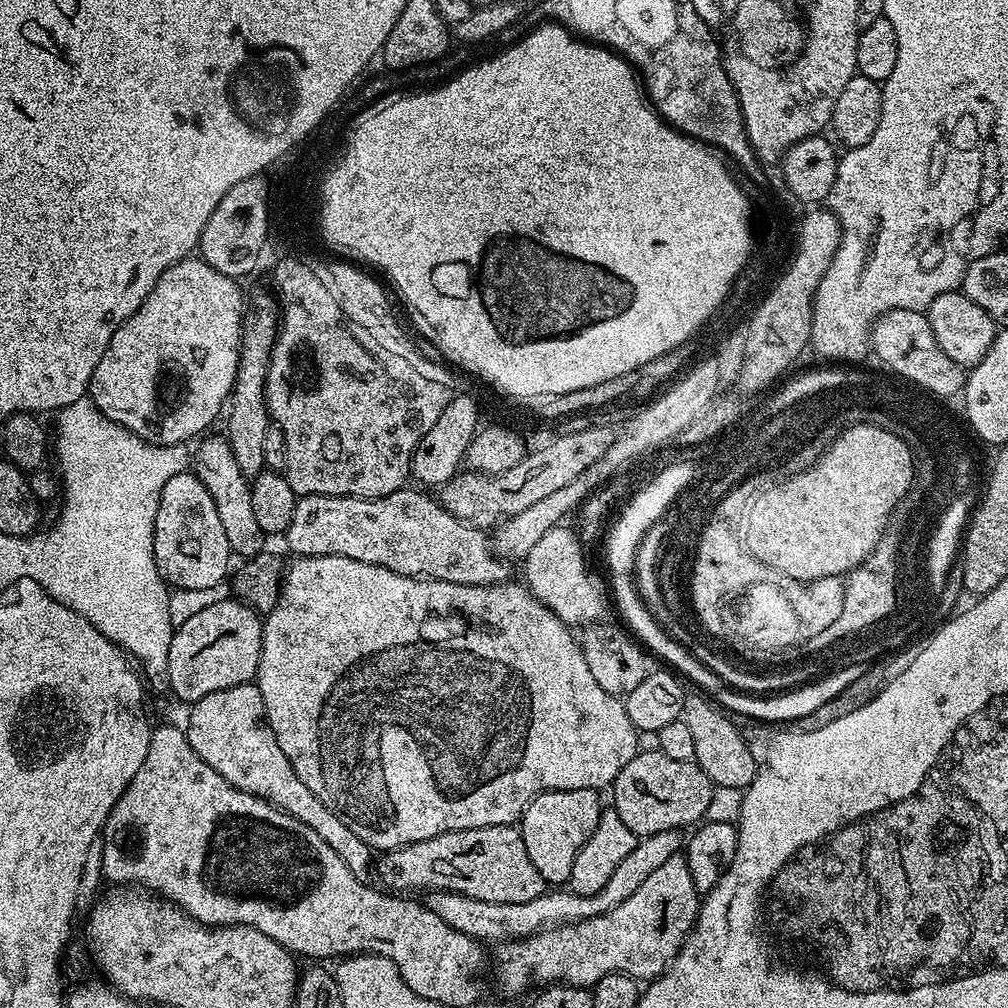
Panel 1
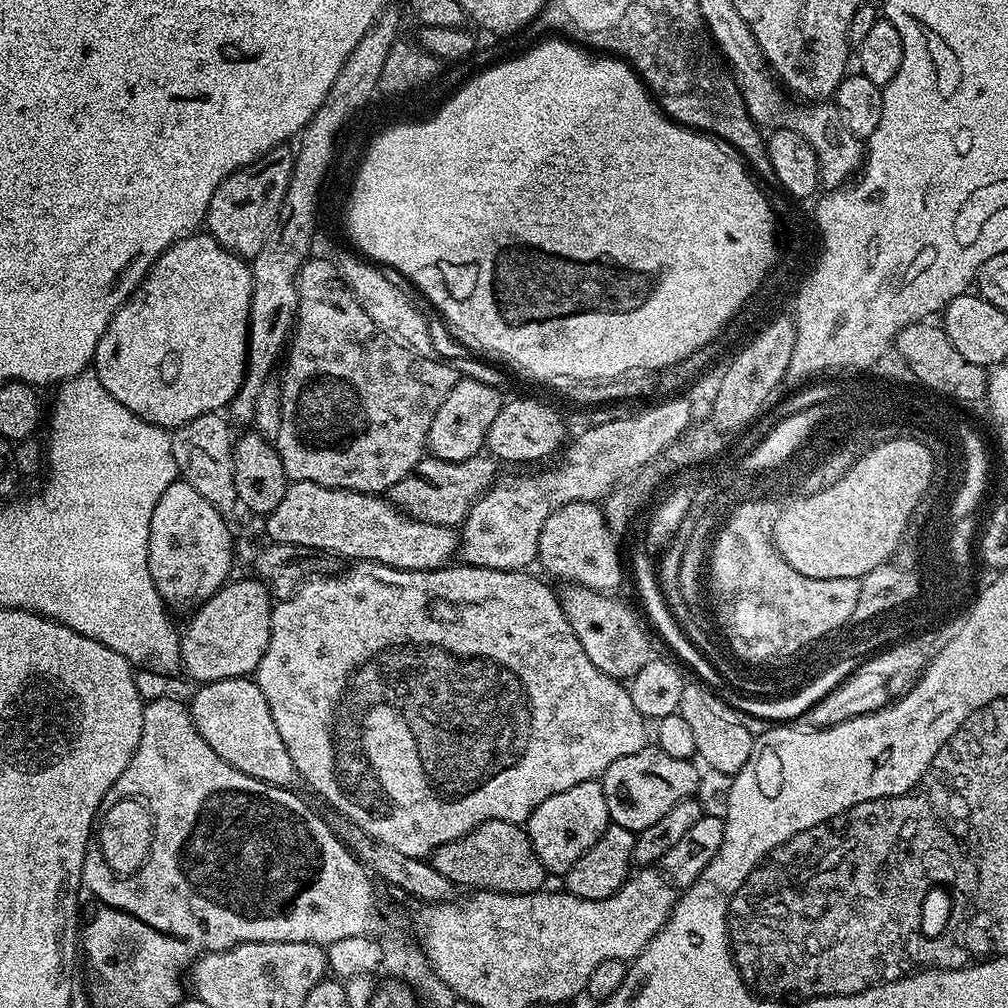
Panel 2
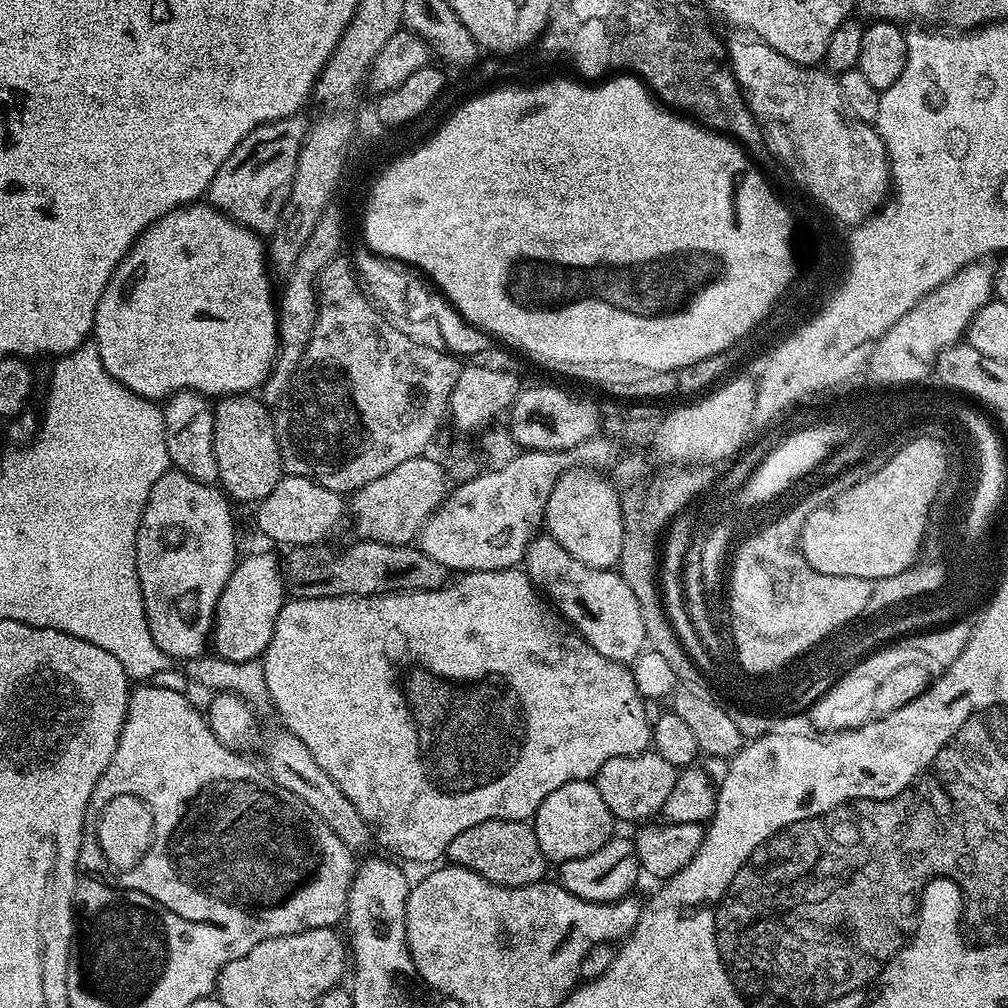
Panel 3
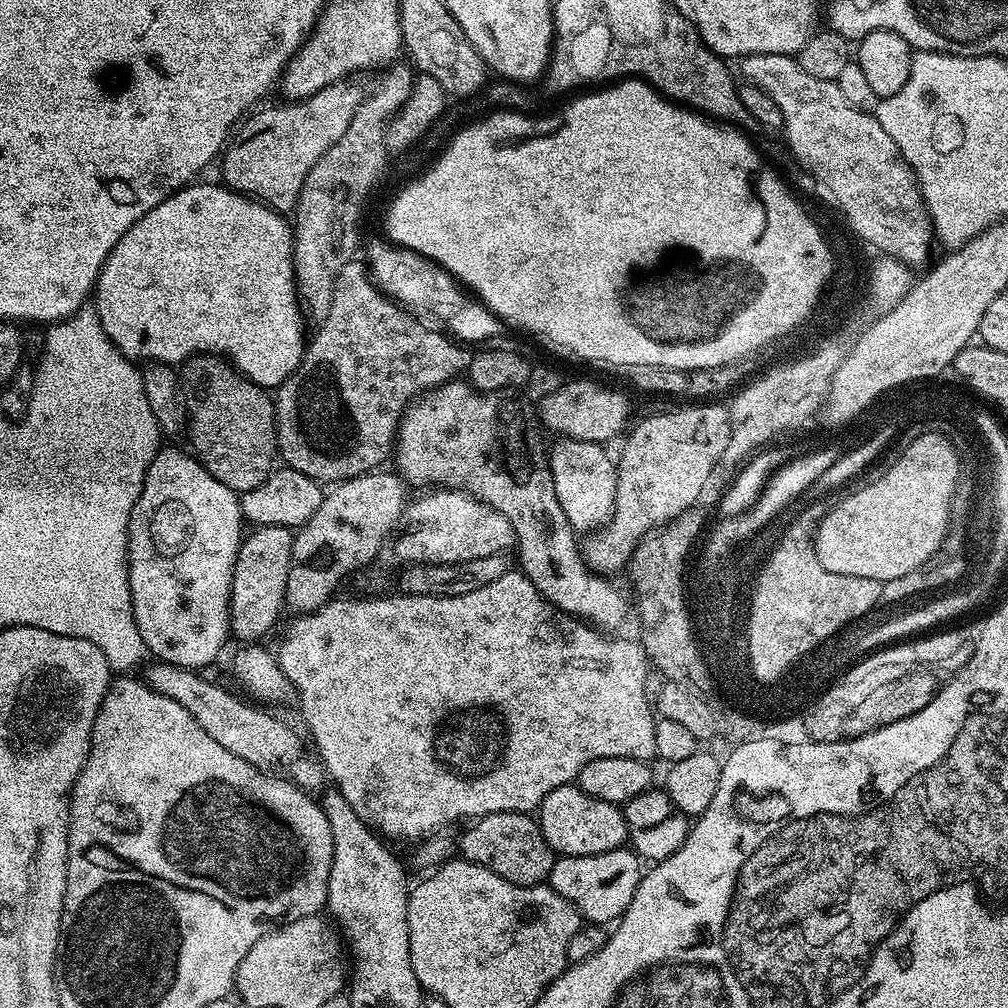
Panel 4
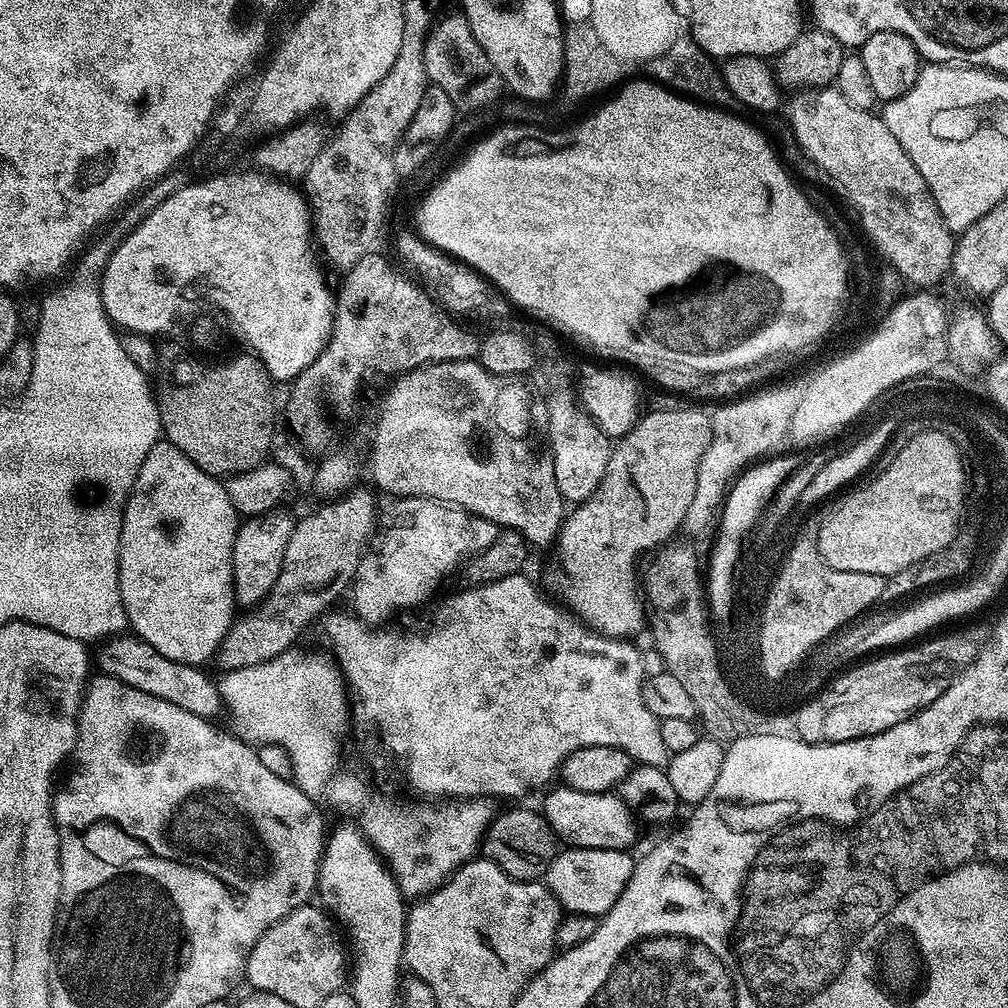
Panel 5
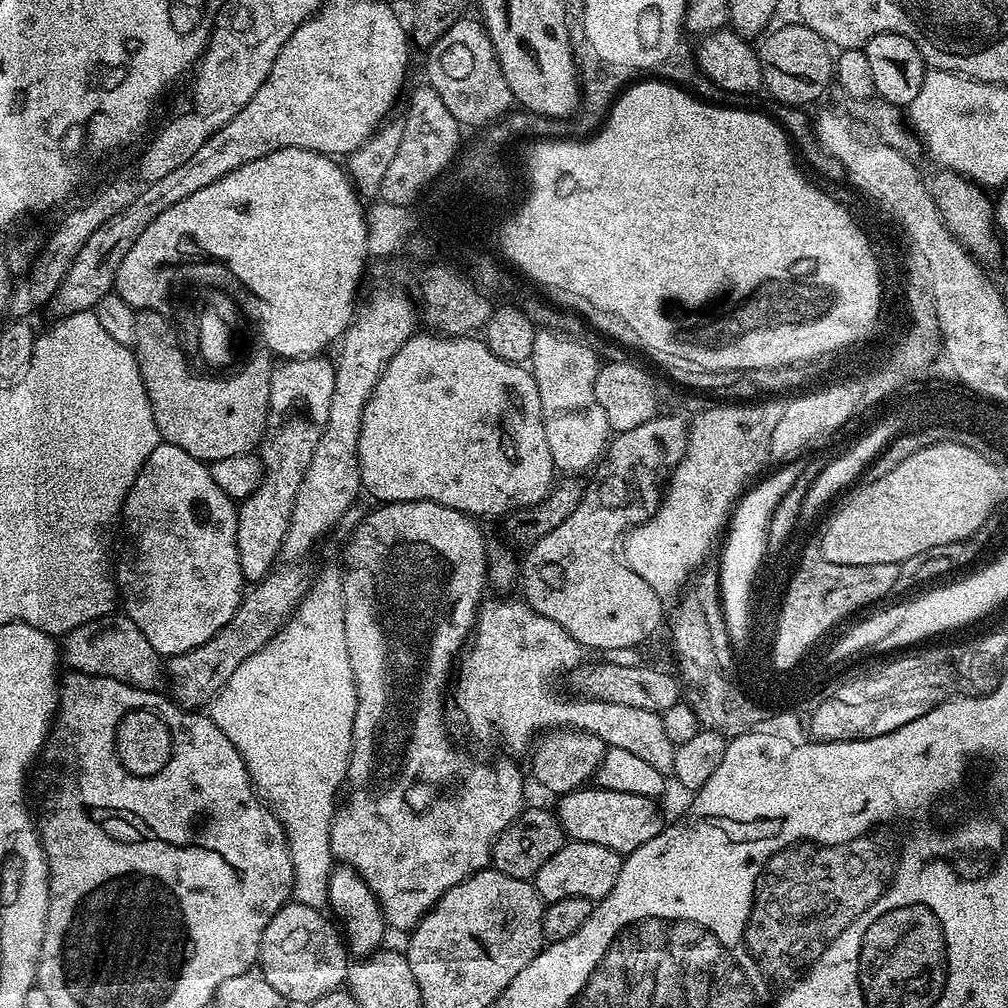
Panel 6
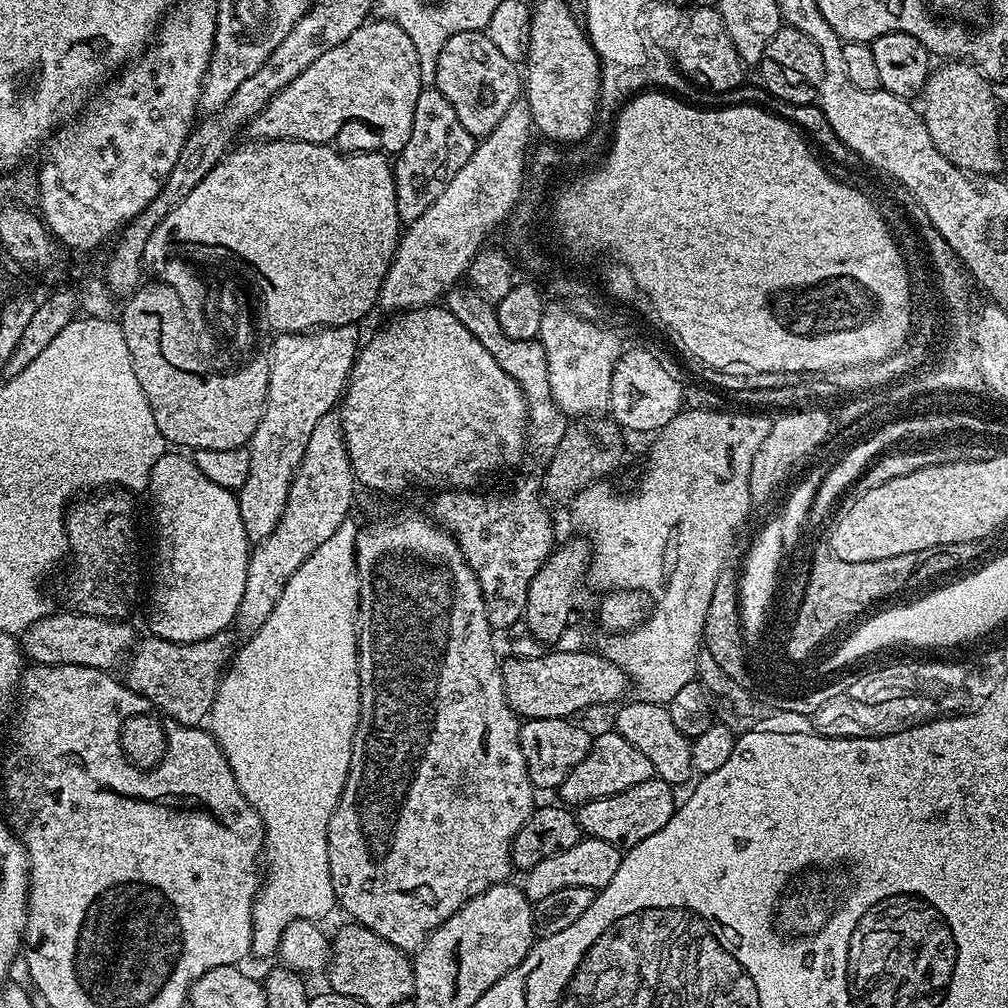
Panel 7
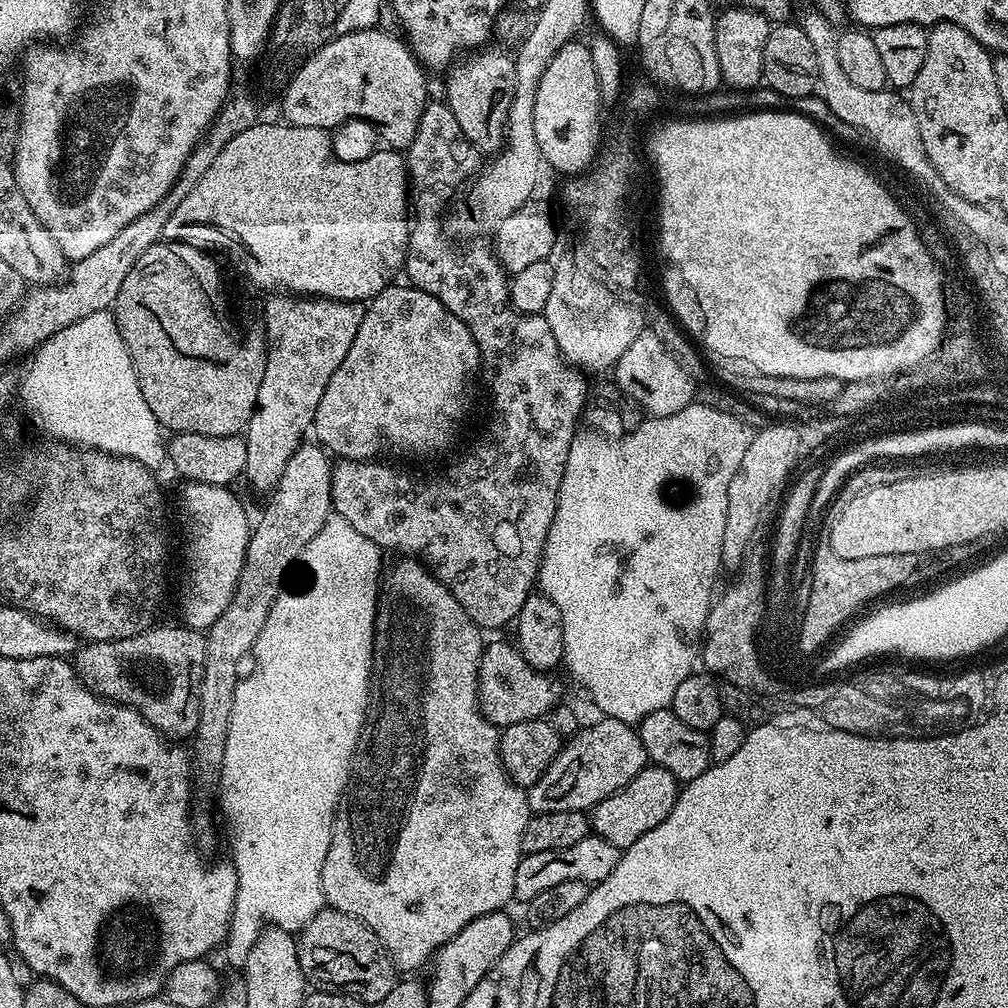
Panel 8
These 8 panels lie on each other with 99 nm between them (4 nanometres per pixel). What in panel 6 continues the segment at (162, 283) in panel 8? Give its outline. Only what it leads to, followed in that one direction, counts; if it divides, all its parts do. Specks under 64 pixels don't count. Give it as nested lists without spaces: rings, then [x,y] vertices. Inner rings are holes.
[[[152,315],[142,316],[134,326],[132,344],[163,443],[178,446],[205,462],[246,456],[259,449],[268,425],[272,368],[248,367],[245,377],[236,377],[227,384],[194,381],[184,373],[172,333],[164,321]]]

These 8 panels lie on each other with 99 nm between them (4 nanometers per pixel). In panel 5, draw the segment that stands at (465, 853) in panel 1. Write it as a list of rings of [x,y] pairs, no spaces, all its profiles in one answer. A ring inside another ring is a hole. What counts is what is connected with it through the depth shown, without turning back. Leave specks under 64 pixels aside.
[[[512,808],[495,817],[482,841],[483,859],[494,862],[510,878],[515,880],[539,881],[544,871],[556,857],[558,841],[548,819],[539,811],[531,812],[528,808]]]

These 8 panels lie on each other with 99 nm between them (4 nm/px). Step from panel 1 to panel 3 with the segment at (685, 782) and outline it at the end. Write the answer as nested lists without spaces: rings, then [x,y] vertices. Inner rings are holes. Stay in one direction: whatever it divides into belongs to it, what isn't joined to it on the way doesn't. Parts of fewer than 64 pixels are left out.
[[[649,750],[639,752],[636,756],[619,756],[610,758],[596,771],[594,783],[598,786],[598,794],[602,794],[602,802],[610,806],[613,817],[620,820],[640,820],[648,822],[652,816],[661,811],[666,802],[670,790],[674,790],[674,782],[678,769],[670,766],[666,758],[662,758],[655,752]]]

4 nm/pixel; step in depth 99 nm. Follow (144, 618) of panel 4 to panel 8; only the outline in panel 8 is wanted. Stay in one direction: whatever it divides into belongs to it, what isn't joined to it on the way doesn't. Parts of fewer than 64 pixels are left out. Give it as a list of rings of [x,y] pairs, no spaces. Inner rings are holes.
[[[185,483],[184,516],[188,519],[188,545],[184,548],[184,581],[180,584],[180,616],[185,625],[197,630],[211,628],[222,610],[230,606],[250,535],[250,520],[244,504],[222,484]]]

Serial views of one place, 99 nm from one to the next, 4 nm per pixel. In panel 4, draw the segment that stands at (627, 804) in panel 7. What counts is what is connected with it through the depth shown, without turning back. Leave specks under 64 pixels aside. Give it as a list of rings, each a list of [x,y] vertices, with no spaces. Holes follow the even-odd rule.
[[[575,783],[563,784],[546,794],[538,809],[538,823],[557,857],[602,854],[623,848],[630,836],[623,811],[617,805],[586,794]]]

